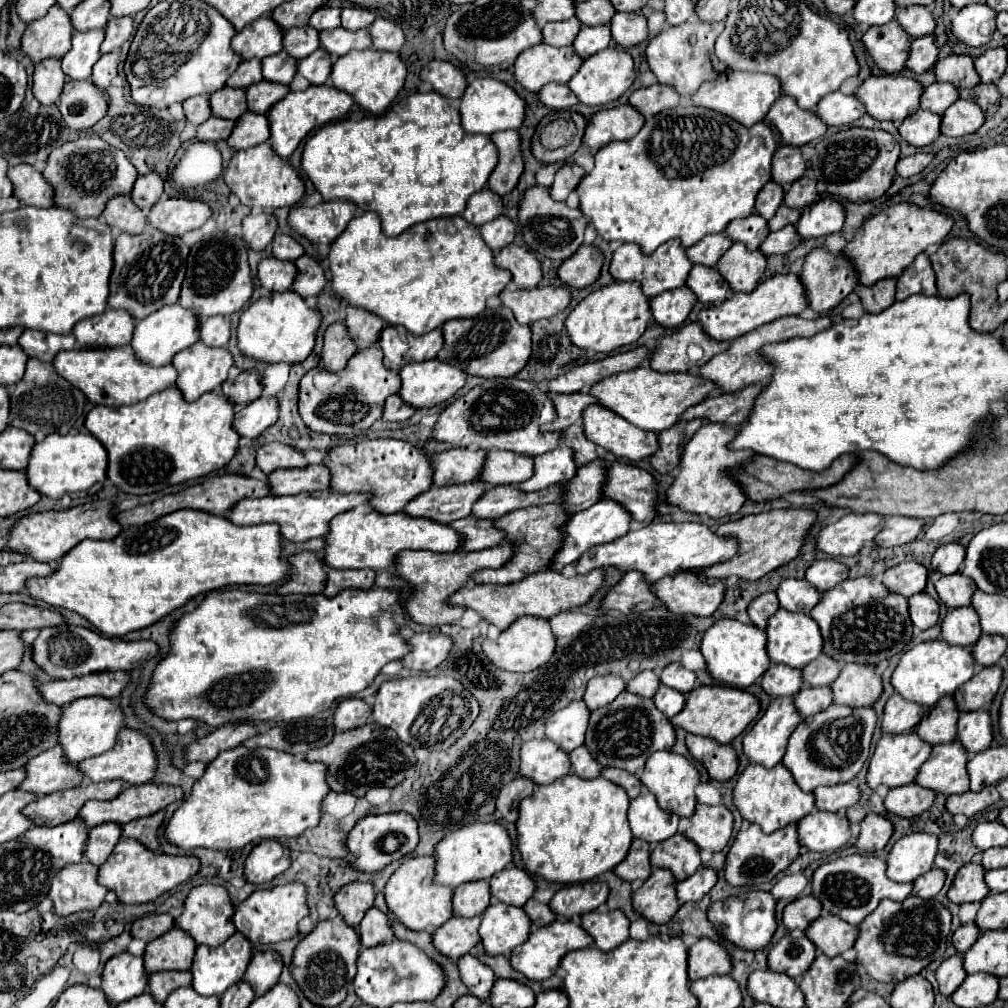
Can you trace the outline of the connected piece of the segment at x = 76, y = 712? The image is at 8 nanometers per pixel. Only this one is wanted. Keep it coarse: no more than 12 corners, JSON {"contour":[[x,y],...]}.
{"contour":[[79,698],[63,706],[59,744],[71,764],[113,748],[121,704]]}

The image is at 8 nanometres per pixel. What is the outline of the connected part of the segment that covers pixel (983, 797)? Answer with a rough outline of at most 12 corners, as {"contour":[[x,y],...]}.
{"contour":[[995,786],[947,798],[951,814],[973,816],[999,800]]}

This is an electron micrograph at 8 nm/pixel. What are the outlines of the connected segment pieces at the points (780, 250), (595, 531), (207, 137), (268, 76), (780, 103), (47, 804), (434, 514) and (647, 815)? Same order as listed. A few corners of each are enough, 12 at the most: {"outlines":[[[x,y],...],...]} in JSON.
{"outlines":[[[793,226],[771,232],[759,252],[787,254],[801,242]],[[601,498],[565,524],[553,570],[631,530],[633,516]],[[211,116],[197,126],[195,140],[219,142],[231,134],[233,120]],[[285,50],[267,56],[263,80],[291,84],[297,60]],[[791,96],[773,102],[769,120],[779,142],[809,144],[827,130]],[[89,782],[23,808],[37,826],[79,816],[87,800],[113,800],[123,782]],[[489,484],[433,486],[405,506],[409,516],[449,524],[469,516]],[[649,790],[629,804],[633,836],[651,846],[677,834]]]}

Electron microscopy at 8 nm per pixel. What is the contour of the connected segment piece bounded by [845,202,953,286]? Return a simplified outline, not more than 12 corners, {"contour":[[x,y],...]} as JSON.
{"contour":[[897,202],[845,254],[869,286],[943,244],[953,218]]}

